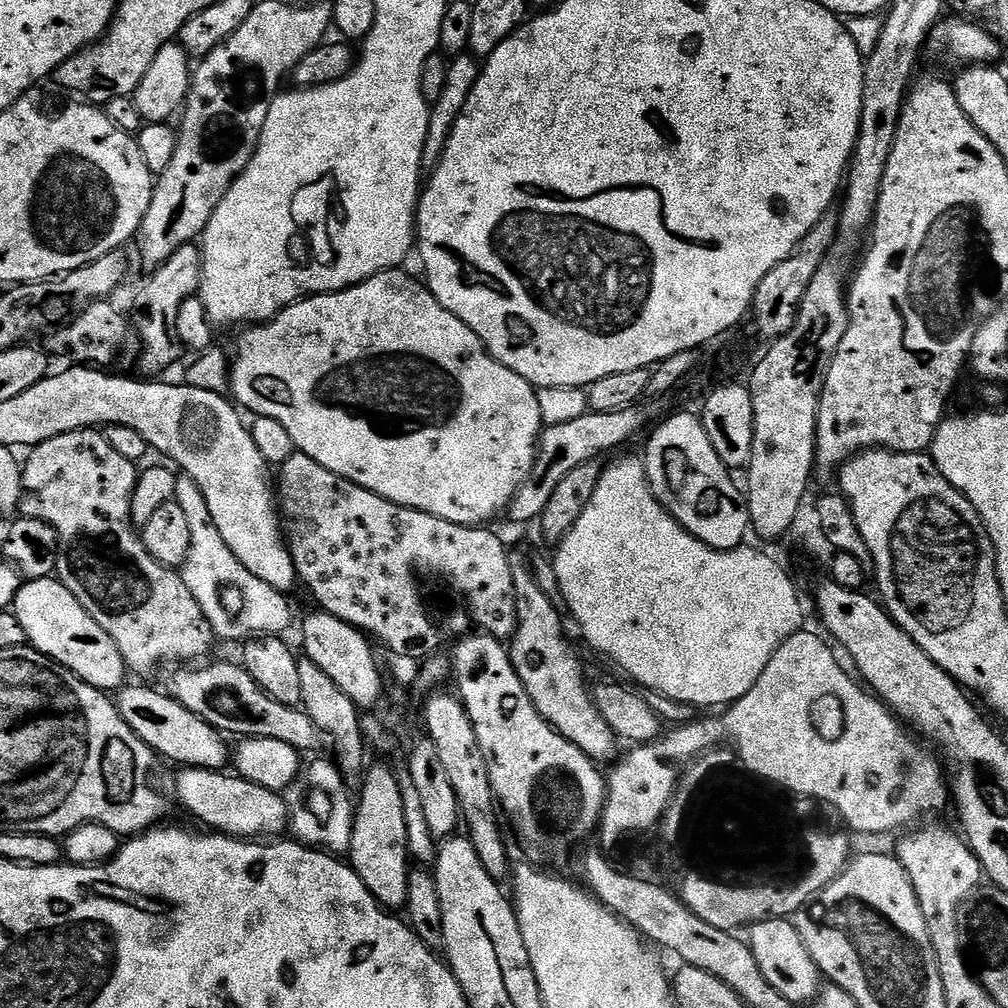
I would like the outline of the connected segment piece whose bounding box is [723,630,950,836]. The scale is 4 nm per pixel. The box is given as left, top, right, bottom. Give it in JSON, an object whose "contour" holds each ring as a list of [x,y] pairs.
{"contour":[[[801,630],[793,634],[789,640],[782,642],[782,646],[778,646],[778,650],[774,654],[774,658],[770,658],[766,670],[762,670],[762,678],[758,678],[758,682],[754,682],[754,686],[750,686],[748,693],[725,711],[728,713],[724,716],[725,738],[723,739],[727,741],[729,745],[734,746],[737,754],[741,756],[741,765],[743,765],[747,771],[749,768],[749,770],[753,772],[753,774],[751,774],[753,777],[759,778],[769,785],[780,785],[797,797],[808,797],[820,804],[821,802],[829,804],[854,831],[869,832],[872,836],[880,836],[883,832],[897,831],[896,833],[899,833],[901,830],[909,827],[907,824],[910,823],[911,820],[916,820],[919,816],[928,816],[931,812],[940,812],[947,804],[949,807],[950,784],[946,779],[946,768],[942,763],[941,757],[937,755],[935,751],[932,751],[933,753],[923,752],[923,750],[920,749],[921,741],[897,719],[892,709],[889,708],[883,700],[873,695],[871,691],[865,690],[859,683],[856,685],[855,682],[844,673],[843,666],[836,661],[835,654],[828,649],[829,641],[827,639],[824,640],[819,640],[814,633],[807,632],[807,630]]]}

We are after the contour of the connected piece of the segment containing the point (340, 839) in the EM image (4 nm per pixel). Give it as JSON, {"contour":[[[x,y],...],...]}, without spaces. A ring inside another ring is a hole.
{"contour":[[[331,759],[305,763],[283,793],[284,800],[288,803],[291,835],[309,848],[336,850],[339,844],[341,847],[352,836],[354,800],[353,797],[348,797],[347,787],[349,785],[343,773]]]}

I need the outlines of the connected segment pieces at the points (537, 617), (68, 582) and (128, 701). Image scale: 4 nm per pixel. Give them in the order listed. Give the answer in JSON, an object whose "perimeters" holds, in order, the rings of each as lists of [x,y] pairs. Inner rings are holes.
{"perimeters":[[[[520,552],[510,555],[510,570],[516,591],[516,632],[510,637],[512,668],[518,674],[526,694],[534,702],[538,714],[552,725],[552,729],[571,744],[576,744],[591,760],[603,762],[607,756],[615,757],[618,738],[598,714],[590,684],[584,681],[584,668],[572,653],[564,628],[560,625],[561,609],[556,608],[538,590],[529,561]]],[[[95,427],[58,434],[57,437],[50,438],[33,447],[27,454],[29,454],[28,461],[25,459],[22,464],[22,498],[18,509],[19,515],[30,520],[44,520],[56,531],[55,575],[66,586],[66,590],[70,590],[70,594],[74,594],[74,598],[78,598],[78,602],[84,607],[86,614],[90,614],[90,618],[94,618],[94,622],[98,622],[98,626],[102,626],[102,630],[106,630],[106,634],[110,634],[110,638],[114,638],[127,671],[129,673],[137,672],[140,676],[148,676],[159,666],[160,660],[162,663],[168,664],[167,666],[180,666],[185,662],[196,662],[204,658],[199,658],[199,656],[204,656],[211,650],[214,633],[206,614],[202,614],[202,606],[198,606],[194,594],[190,594],[190,590],[186,586],[183,575],[175,567],[158,563],[148,553],[141,533],[132,523],[130,502],[138,475],[138,468],[134,461],[130,458],[122,458],[122,454],[118,454],[118,450],[114,450],[114,446],[110,446],[110,442],[106,442],[103,431],[97,430]]],[[[124,686],[115,693],[116,709],[122,714],[122,718],[126,722],[126,726],[130,726],[130,730],[134,730],[134,734],[138,734],[138,738],[142,738],[142,742],[146,742],[146,746],[150,746],[157,757],[173,760],[176,766],[185,768],[210,768],[220,770],[225,767],[224,763],[229,763],[230,748],[228,752],[229,741],[217,730],[211,728],[206,721],[198,718],[190,710],[186,710],[186,706],[182,706],[182,702],[178,702],[174,697],[169,696],[167,691],[159,690],[155,692],[152,688],[128,688]]]]}

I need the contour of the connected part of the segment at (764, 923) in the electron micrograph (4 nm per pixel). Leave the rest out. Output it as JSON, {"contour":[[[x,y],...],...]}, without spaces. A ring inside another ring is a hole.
{"contour":[[[788,918],[762,920],[753,923],[746,933],[746,943],[752,949],[766,982],[770,982],[770,986],[774,986],[782,998],[790,998],[790,1002],[797,1006],[811,1005],[820,994],[822,977],[820,968],[814,958],[810,958],[810,950],[806,950],[795,923]]]}

